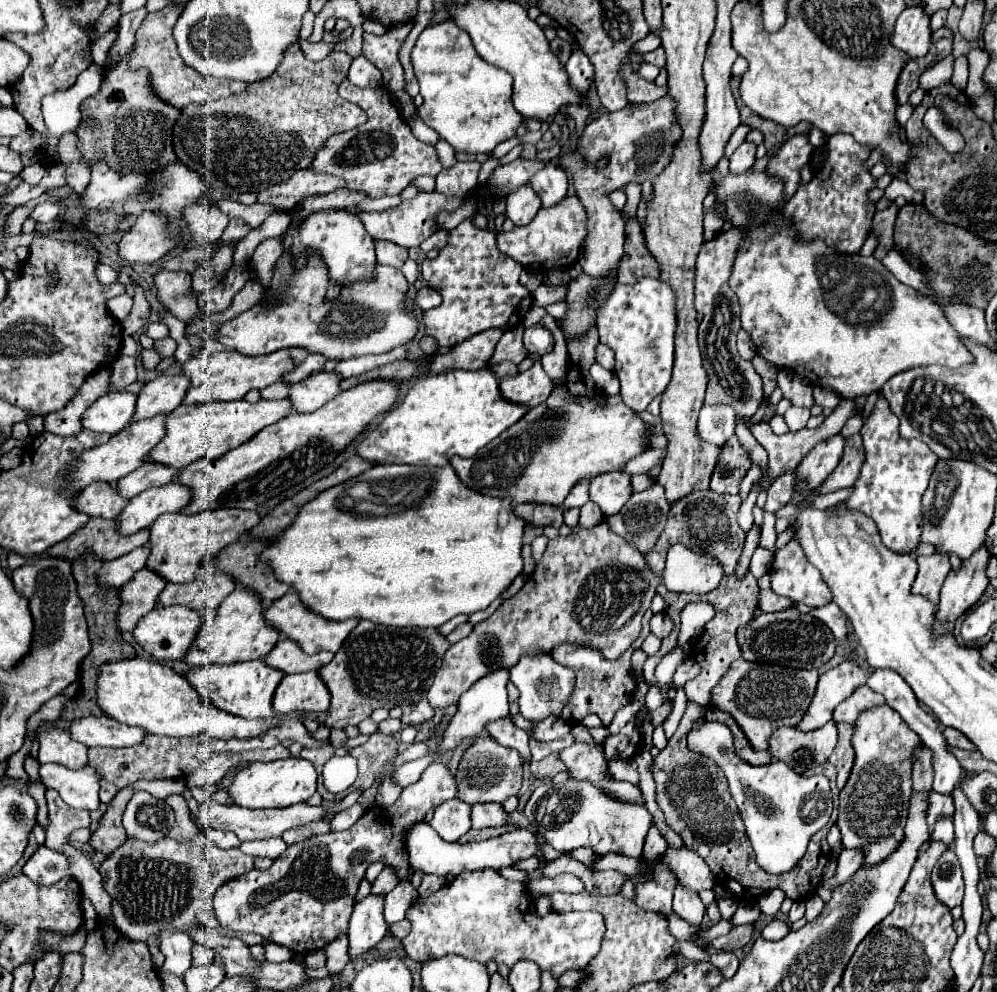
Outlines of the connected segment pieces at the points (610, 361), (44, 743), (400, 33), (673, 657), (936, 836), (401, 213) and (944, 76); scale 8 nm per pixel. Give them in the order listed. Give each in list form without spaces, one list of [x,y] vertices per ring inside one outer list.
[[[599,344],[599,346],[597,346],[597,362],[599,362],[603,368],[613,370],[613,368],[615,368],[615,354],[613,354],[613,350],[611,350],[609,346],[605,346],[605,344]]]
[[[39,726],[39,756],[41,764],[55,762],[71,770],[79,770],[87,762],[87,748],[73,742],[65,730],[47,730]]]
[[[407,22],[389,28],[389,32],[383,36],[373,36],[367,32],[363,34],[363,52],[383,72],[383,86],[389,88],[391,92],[405,90],[403,68],[397,60],[397,54],[411,28],[413,22]]]
[[[677,646],[675,650],[671,650],[665,658],[661,658],[661,664],[657,666],[657,670],[655,670],[655,676],[657,676],[657,682],[659,682],[659,688],[661,688],[661,692],[663,692],[663,696],[667,696],[667,688],[665,688],[665,684],[669,684],[671,680],[673,680],[673,674],[675,674],[675,668],[679,666],[679,664],[683,664],[685,662],[685,652]]]
[[[939,818],[933,828],[933,840],[951,842],[953,840],[953,818]]]
[[[421,192],[413,200],[403,200],[403,204],[399,204],[397,208],[389,208],[383,212],[361,212],[359,220],[363,222],[367,234],[373,240],[389,240],[397,246],[413,248],[413,246],[419,246],[423,240],[427,240],[435,232],[437,212],[455,210],[459,208],[461,202],[463,202],[461,198],[445,198],[443,194],[437,194],[437,192]]]
[[[949,56],[945,60],[941,60],[937,66],[931,66],[929,70],[925,70],[925,74],[921,74],[919,88],[929,92],[931,88],[937,88],[937,86],[949,82],[951,74],[953,74],[953,58]]]

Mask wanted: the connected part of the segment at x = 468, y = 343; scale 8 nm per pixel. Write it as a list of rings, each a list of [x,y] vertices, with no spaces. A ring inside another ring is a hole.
[[[497,328],[485,330],[481,334],[471,336],[463,344],[451,348],[449,352],[435,354],[429,364],[429,374],[439,374],[447,368],[465,368],[465,370],[487,368],[501,334],[503,330]]]

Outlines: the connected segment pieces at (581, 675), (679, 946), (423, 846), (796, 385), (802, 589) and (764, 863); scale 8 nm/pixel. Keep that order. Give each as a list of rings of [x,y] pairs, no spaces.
[[[647,610],[643,616],[643,630],[639,634],[639,638],[635,640],[633,646],[629,646],[629,650],[625,650],[617,660],[607,660],[599,650],[593,648],[585,648],[585,646],[577,646],[577,644],[559,644],[551,650],[551,656],[569,666],[575,672],[575,688],[573,688],[573,698],[569,698],[567,706],[564,707],[561,717],[566,721],[576,721],[570,723],[578,723],[581,718],[585,718],[589,712],[597,714],[603,722],[603,726],[609,726],[615,712],[629,704],[633,700],[637,682],[635,682],[635,674],[631,668],[631,654],[635,648],[641,646],[641,642],[647,638],[647,634],[651,633],[650,620],[653,616],[651,610]]]
[[[677,941],[673,946],[673,951],[677,955],[682,955],[694,961],[709,961],[710,958],[708,952],[688,941]]]
[[[421,822],[417,826],[413,826],[413,830],[409,830],[409,838],[407,838],[407,846],[409,846],[409,868],[413,872],[421,872],[421,874],[463,874],[467,870],[481,870],[481,868],[507,868],[513,866],[515,862],[533,856],[539,850],[539,842],[535,838],[533,832],[529,832],[527,828],[519,828],[513,832],[505,832],[497,838],[489,838],[489,840],[479,840],[479,842],[441,842],[441,838],[437,838],[437,832],[427,824]]]
[[[785,370],[779,372],[779,388],[783,390],[783,396],[789,398],[795,406],[811,408],[815,404],[809,382],[801,382],[801,378],[793,378],[793,374],[785,374]]]
[[[791,538],[775,552],[771,566],[771,590],[813,608],[821,608],[831,602],[829,586],[823,582],[821,572],[809,564],[797,538]]]
[[[701,722],[689,734],[689,744],[699,754],[713,758],[725,770],[729,790],[739,806],[747,836],[753,844],[757,864],[767,872],[789,872],[805,854],[809,838],[821,830],[831,816],[831,790],[825,776],[803,778],[783,762],[767,766],[749,766],[735,754],[731,732],[719,722]]]

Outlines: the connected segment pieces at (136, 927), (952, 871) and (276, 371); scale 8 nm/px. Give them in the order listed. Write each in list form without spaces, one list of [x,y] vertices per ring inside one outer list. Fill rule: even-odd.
[[[203,834],[195,836],[195,840],[187,844],[179,844],[171,838],[161,838],[159,842],[147,844],[141,840],[129,838],[123,846],[119,846],[107,860],[101,864],[99,874],[103,876],[103,886],[107,894],[113,898],[113,918],[117,930],[129,938],[131,942],[145,942],[149,944],[149,952],[153,958],[155,970],[163,964],[161,952],[157,952],[157,930],[163,930],[165,926],[177,928],[177,930],[189,930],[197,924],[199,914],[203,914],[209,908],[209,902],[219,886],[225,882],[241,876],[241,852],[239,850],[221,850],[211,840],[205,840]]]
[[[951,848],[937,860],[931,872],[931,884],[937,900],[943,902],[947,908],[955,908],[961,904],[965,884],[963,884],[961,866]]]
[[[297,348],[277,350],[273,354],[253,356],[253,358],[245,358],[243,354],[237,354],[233,350],[225,350],[225,352],[213,352],[209,356],[209,360],[205,364],[201,364],[201,354],[195,354],[181,366],[181,372],[189,378],[189,388],[187,388],[185,398],[183,398],[181,404],[195,406],[195,404],[207,404],[207,402],[241,400],[253,388],[263,390],[265,386],[271,386],[271,384],[279,382],[283,374],[291,372],[305,358],[307,358],[307,352],[297,350]]]

